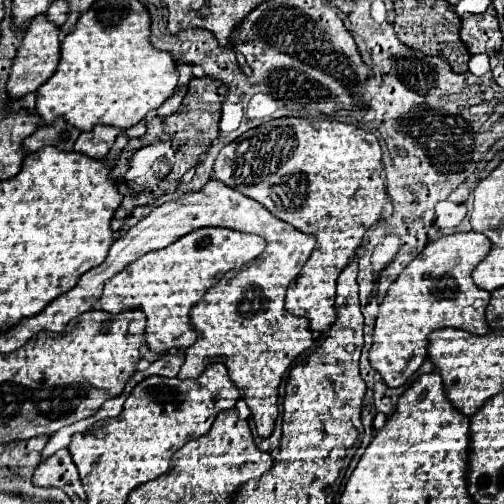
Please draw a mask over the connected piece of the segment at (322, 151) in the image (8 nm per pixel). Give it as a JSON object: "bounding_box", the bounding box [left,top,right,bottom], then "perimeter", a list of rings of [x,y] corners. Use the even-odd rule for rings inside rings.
{"bounding_box":[214,117,390,331],"perimeter":[[[282,117],[266,125],[248,129],[240,139],[228,143],[214,161],[214,177],[228,187],[248,195],[264,205],[278,219],[294,225],[298,231],[312,233],[318,247],[302,267],[298,279],[286,291],[286,309],[298,317],[310,319],[312,331],[328,331],[336,321],[334,283],[336,277],[354,259],[366,231],[384,219],[384,207],[390,195],[384,185],[382,151],[374,133],[332,119],[296,119]]]}

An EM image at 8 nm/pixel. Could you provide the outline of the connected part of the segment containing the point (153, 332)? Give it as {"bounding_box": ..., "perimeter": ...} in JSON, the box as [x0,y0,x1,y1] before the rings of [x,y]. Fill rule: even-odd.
{"bounding_box":[100,229,266,353],"perimeter":[[[196,229],[166,249],[146,253],[124,271],[108,279],[100,297],[100,307],[110,313],[142,309],[148,319],[144,333],[146,343],[154,353],[162,353],[172,347],[190,347],[196,341],[196,333],[190,325],[190,309],[220,281],[222,275],[254,261],[264,251],[264,245],[266,241],[262,237],[234,229]]]}

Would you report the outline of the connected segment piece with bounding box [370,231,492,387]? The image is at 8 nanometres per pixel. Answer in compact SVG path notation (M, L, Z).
M476 231L444 235L438 241L428 243L424 247L424 251L390 285L390 289L380 305L378 317L376 317L376 327L374 327L374 335L372 335L374 343L370 349L370 365L382 375L382 379L388 387L402 387L418 371L418 367L428 357L428 353L426 353L428 351L428 335L434 329L454 327L454 329L464 329L474 335L482 335L490 329L486 323L486 317L484 317L490 293L480 289L472 281L474 267L490 253L490 247L492 247L492 243L488 241L488 237L484 237L482 233L476 233Z

